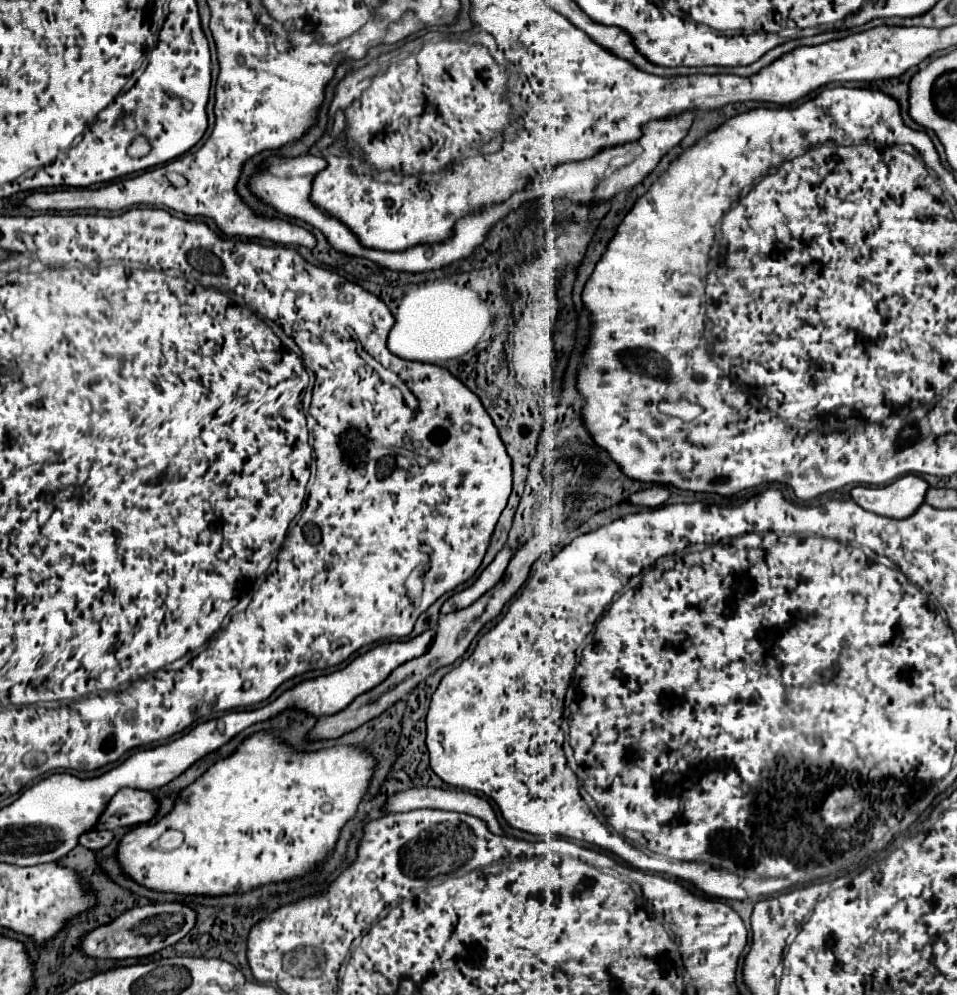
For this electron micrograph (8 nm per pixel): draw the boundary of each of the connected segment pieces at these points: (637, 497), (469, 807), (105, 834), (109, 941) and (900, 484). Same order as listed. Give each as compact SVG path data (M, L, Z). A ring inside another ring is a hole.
M647 488L647 490L639 490L639 492L631 494L627 498L627 502L637 504L637 506L645 506L645 508L657 508L667 498L669 498L669 490L665 490L665 488Z
M411 788L399 794L389 796L385 810L387 812L409 812L417 808L439 808L439 810L455 810L473 814L487 822L489 830L495 834L503 834L499 824L495 822L495 812L485 798L479 798L461 790L441 790L441 788Z
M89 830L79 836L79 844L89 850L101 850L113 840L113 832L109 830Z
M185 904L135 906L117 916L113 922L89 930L81 938L81 952L83 956L89 958L115 958L115 960L149 956L163 950L165 946L179 942L193 926L195 926L195 912Z
M903 476L881 488L855 486L851 498L867 512L887 518L907 518L923 504L927 488L927 482L921 478Z

